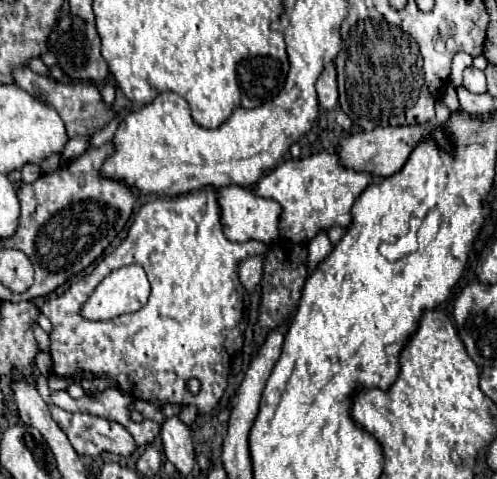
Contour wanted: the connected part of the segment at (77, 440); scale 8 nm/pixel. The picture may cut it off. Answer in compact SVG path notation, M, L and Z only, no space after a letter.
M49 405L49 413L53 413L53 421L61 425L61 431L69 437L69 443L77 453L99 455L101 451L111 451L129 457L137 449L129 431L119 423L95 415L69 413L55 405Z

